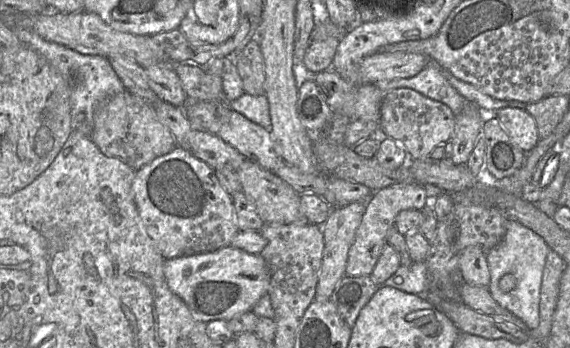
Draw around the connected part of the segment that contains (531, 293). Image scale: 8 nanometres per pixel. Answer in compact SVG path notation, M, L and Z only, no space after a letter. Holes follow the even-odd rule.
M507 221L503 240L486 253L490 272L490 284L487 287L489 293L501 307L521 319L530 331L537 329L540 323L540 289L549 250L545 240L536 232L517 221ZM506 274L512 274L516 278L516 286L510 292L503 292L499 286L500 279Z

